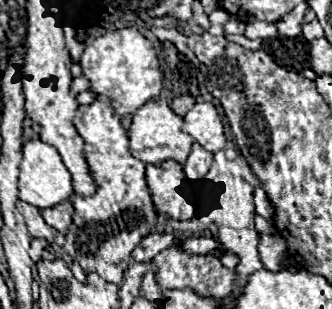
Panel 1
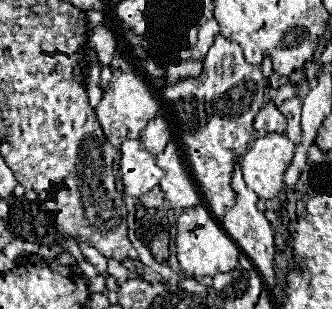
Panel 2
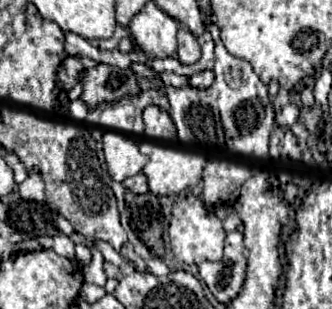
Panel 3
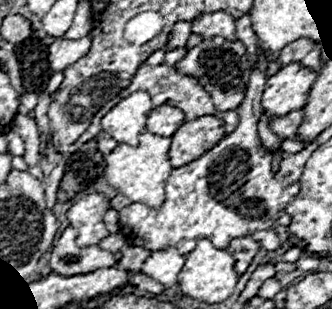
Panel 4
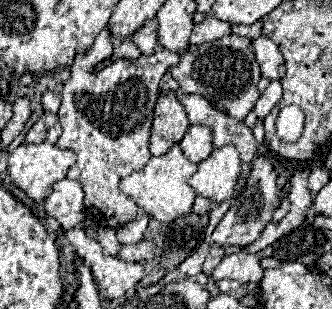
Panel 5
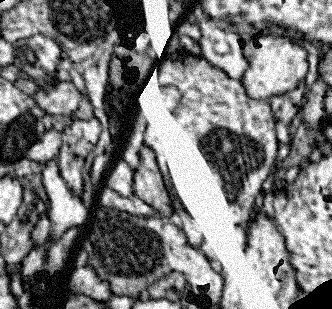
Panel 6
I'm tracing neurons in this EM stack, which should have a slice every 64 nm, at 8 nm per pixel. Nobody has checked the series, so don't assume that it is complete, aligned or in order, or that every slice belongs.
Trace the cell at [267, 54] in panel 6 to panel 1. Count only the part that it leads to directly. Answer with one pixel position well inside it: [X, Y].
[43, 181]

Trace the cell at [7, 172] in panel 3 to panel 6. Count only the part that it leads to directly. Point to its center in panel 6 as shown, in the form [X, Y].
[8, 192]

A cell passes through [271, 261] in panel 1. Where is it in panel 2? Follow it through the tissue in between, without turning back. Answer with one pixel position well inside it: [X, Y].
[104, 41]

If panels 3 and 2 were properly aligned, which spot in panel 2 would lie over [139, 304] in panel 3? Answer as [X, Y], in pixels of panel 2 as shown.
[144, 308]

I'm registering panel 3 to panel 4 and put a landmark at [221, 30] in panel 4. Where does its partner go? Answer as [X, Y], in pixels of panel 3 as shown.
[73, 70]

